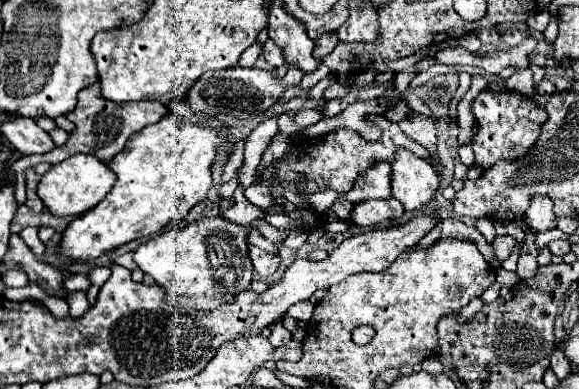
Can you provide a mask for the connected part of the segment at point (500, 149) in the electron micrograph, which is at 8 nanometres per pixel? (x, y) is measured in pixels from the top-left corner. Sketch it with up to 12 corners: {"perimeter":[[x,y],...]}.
{"perimeter":[[481,91],[475,165],[515,159],[537,141],[545,109],[521,93]]}

